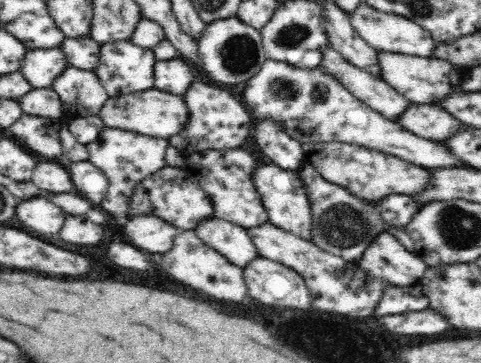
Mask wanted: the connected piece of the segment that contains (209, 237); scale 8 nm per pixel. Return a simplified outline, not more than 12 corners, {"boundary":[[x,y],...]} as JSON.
{"boundary":[[214,216],[194,230],[241,268],[260,256],[247,229]]}

